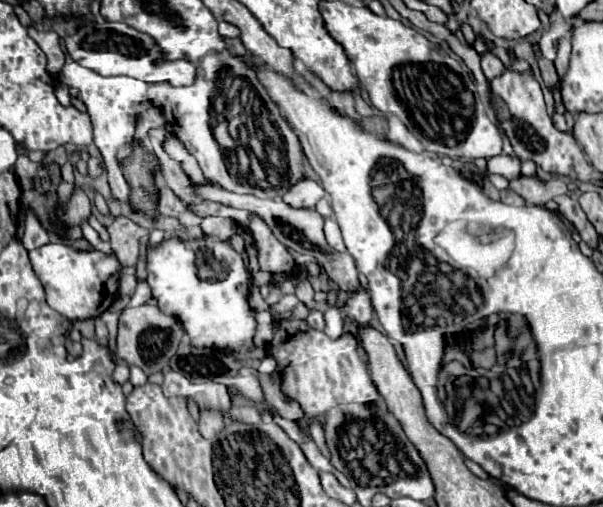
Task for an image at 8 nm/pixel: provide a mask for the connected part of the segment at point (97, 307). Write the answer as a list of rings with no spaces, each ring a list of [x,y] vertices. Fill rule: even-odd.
[[[85,238],[73,244],[45,244],[29,252],[31,266],[47,292],[47,304],[69,320],[85,320],[101,316],[119,294],[121,262],[117,256],[95,250]]]

